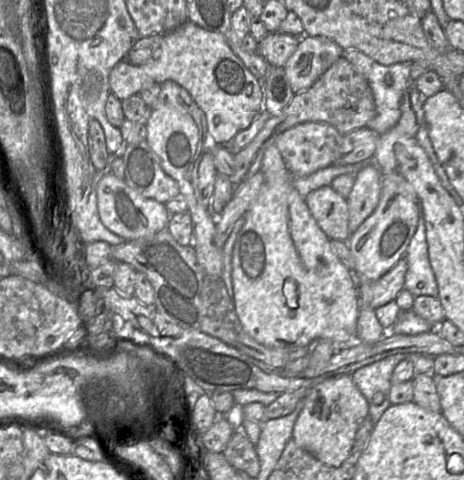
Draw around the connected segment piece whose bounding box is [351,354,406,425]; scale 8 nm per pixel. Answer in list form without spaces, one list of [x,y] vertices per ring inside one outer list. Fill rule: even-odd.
[[[395,354],[351,374],[354,384],[368,401],[368,416],[374,425],[391,404],[388,394],[392,373],[397,364],[404,359],[406,354]]]

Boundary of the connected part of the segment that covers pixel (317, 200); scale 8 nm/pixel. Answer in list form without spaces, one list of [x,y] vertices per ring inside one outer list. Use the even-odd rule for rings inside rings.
[[[322,186],[304,197],[306,205],[321,230],[329,239],[347,241],[348,206],[330,186]]]

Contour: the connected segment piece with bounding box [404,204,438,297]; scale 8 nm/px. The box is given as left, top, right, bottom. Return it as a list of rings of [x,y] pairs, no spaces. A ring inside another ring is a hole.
[[[421,204],[418,211],[417,227],[407,247],[405,258],[407,271],[404,288],[415,297],[422,295],[437,297],[438,287],[429,262]]]

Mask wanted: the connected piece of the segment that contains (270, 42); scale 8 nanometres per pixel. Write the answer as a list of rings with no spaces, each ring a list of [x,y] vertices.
[[[281,32],[267,33],[258,42],[257,52],[268,65],[283,67],[295,51],[300,38]]]

